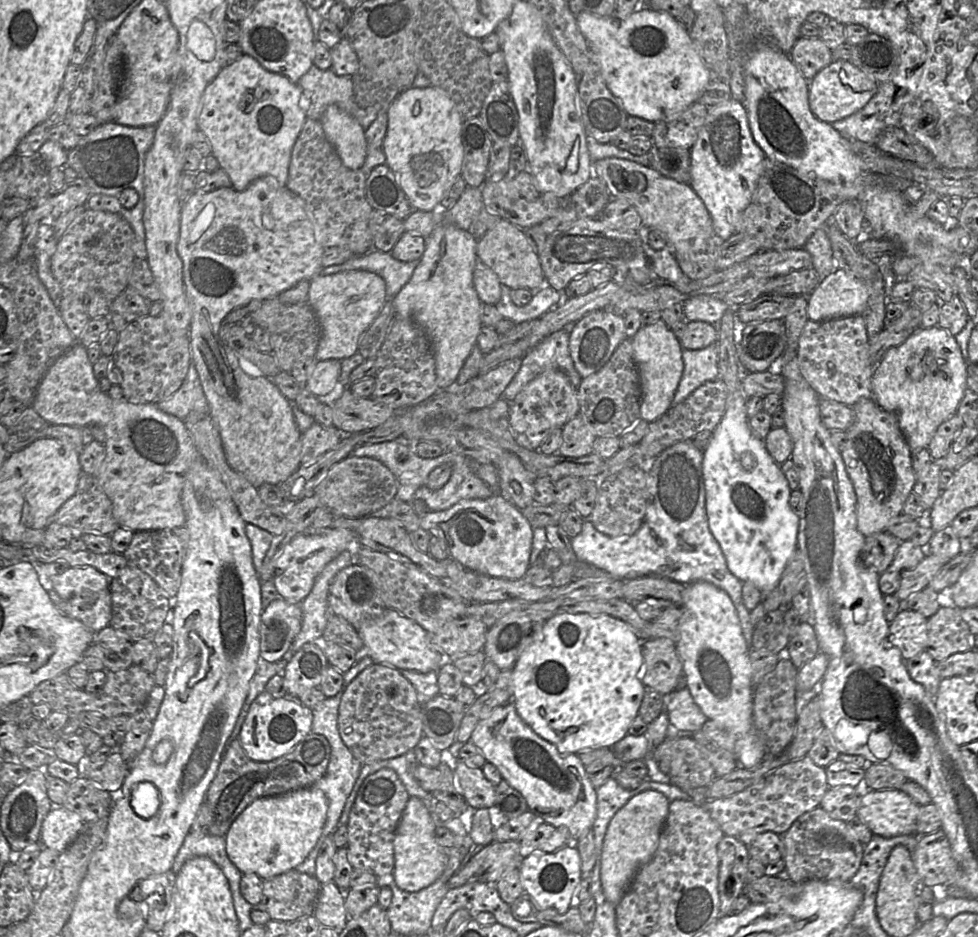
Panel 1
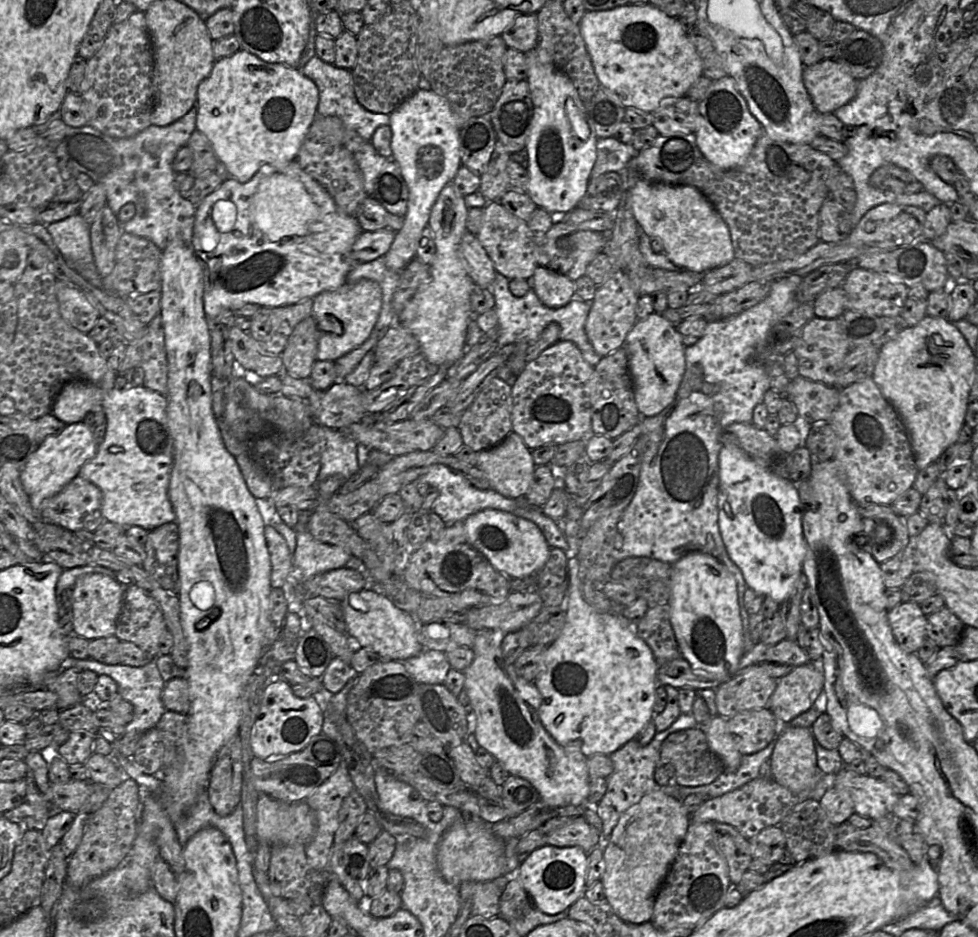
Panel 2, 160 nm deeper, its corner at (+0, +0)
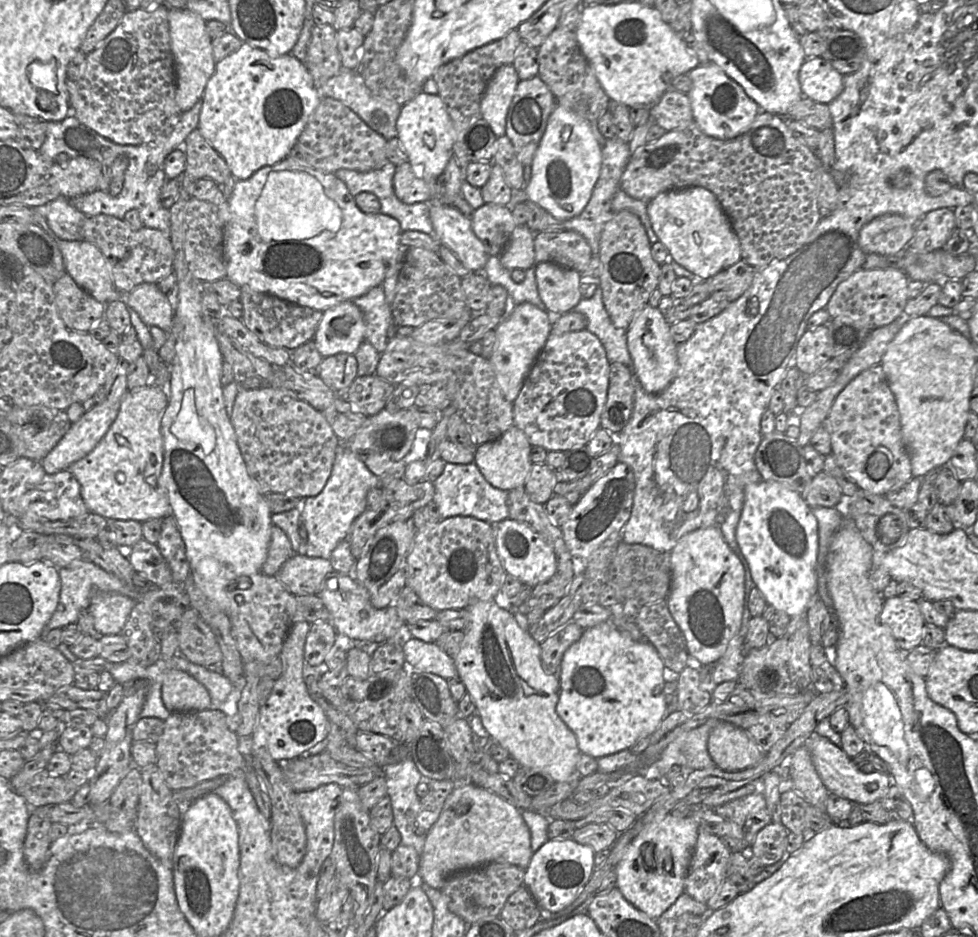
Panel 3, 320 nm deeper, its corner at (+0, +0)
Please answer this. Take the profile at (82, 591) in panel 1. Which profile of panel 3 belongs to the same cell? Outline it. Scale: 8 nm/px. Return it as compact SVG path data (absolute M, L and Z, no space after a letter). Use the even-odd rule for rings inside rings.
M96 593L88 611L94 619L94 627L99 636L121 633L136 602L118 593Z

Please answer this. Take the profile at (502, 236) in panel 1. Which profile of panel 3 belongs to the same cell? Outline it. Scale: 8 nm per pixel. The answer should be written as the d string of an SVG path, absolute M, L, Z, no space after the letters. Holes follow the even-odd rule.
M484 203L470 216L472 229L486 252L499 256L510 240L517 223L505 205Z

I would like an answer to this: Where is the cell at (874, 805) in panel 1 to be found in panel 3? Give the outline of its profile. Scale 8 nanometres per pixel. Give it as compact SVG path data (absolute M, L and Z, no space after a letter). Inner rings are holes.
M816 732L810 735L804 746L809 749L814 766L829 792L835 793L851 803L868 804L878 801L892 783L890 775L876 771L871 774L861 772L841 747Z

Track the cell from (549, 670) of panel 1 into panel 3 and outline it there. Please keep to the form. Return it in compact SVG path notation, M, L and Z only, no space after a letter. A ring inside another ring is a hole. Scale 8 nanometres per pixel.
M611 619L596 626L584 629L581 638L572 644L566 650L563 656L561 672L558 677L560 682L559 700L556 706L558 715L576 735L580 751L598 759L626 749L630 749L640 740L650 737L658 729L659 725L664 719L664 713L667 707L664 697L664 670L665 666L663 660L651 643L638 642L633 640L628 635L623 634L614 626Z

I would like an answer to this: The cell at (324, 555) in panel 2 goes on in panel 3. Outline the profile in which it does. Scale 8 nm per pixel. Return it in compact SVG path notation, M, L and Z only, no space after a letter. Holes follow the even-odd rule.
M340 441L335 451L331 474L323 488L316 496L307 497L302 502L302 512L300 521L306 528L308 540L306 543L300 543L300 549L297 553L308 557L320 557L329 559L336 546L347 538L348 533L354 521L366 510L367 494L370 489L380 486L380 477L373 474L367 466Z

